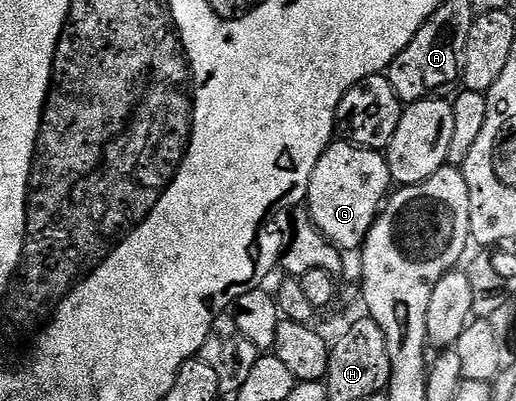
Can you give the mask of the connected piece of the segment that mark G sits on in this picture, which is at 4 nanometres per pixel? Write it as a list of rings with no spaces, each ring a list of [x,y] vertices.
[[[333,140],[326,152],[322,152],[310,176],[306,209],[316,229],[337,250],[356,252],[363,247],[364,237],[376,222],[376,215],[380,213],[393,186],[388,159],[381,151]]]

